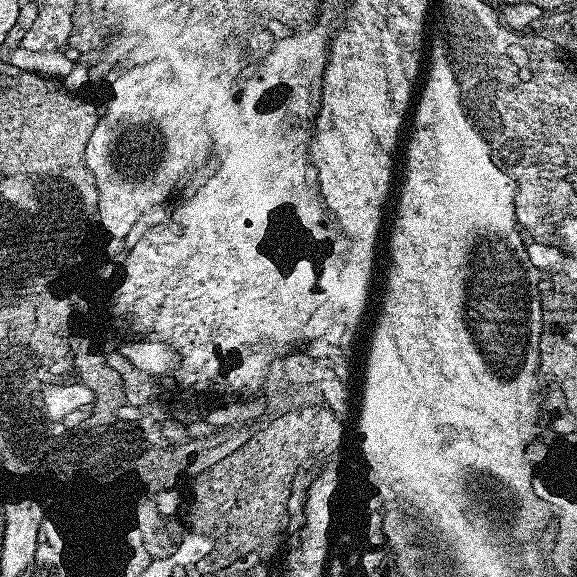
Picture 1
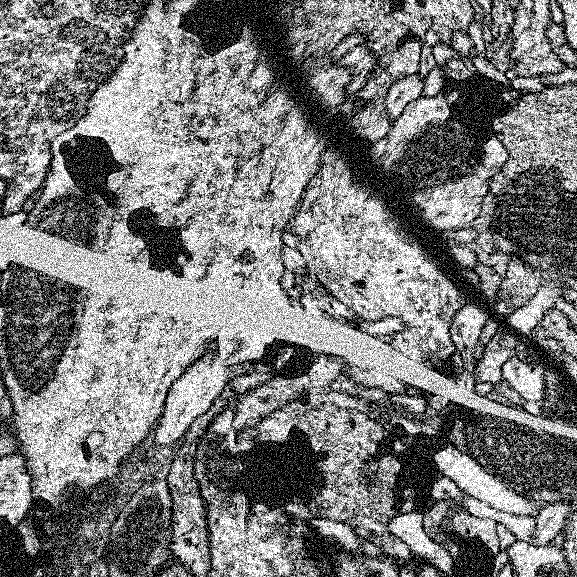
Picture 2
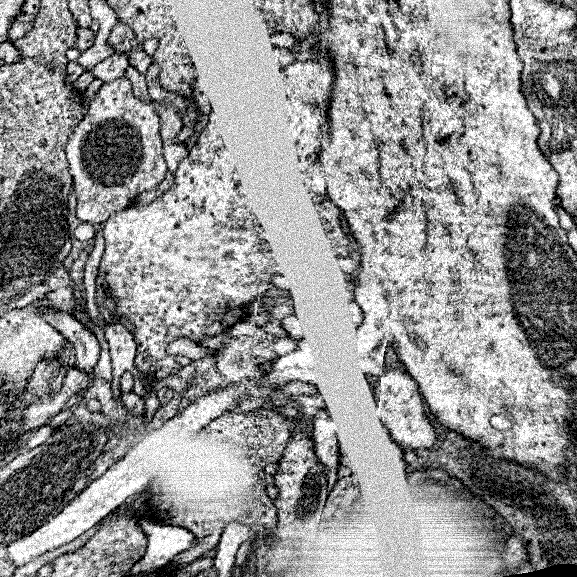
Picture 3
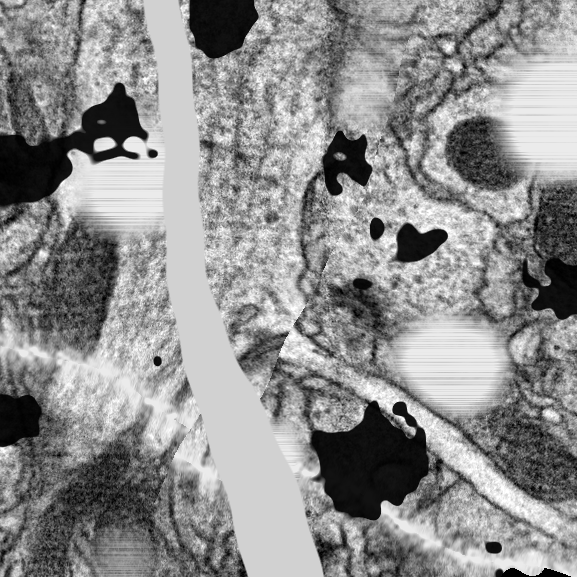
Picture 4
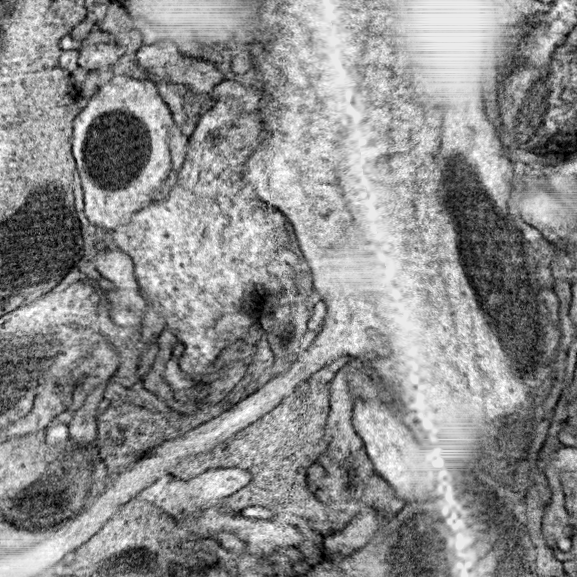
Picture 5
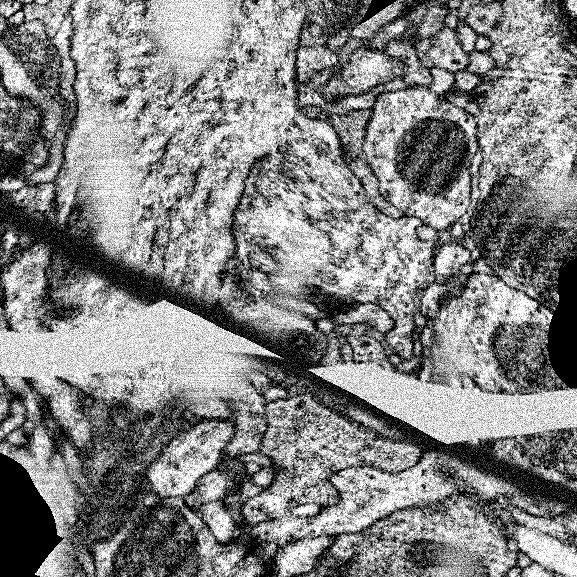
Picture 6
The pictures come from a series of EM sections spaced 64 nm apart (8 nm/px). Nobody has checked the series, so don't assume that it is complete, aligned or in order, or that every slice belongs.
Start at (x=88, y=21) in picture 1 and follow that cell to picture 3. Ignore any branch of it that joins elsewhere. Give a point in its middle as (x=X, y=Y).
(x=86, y=39)

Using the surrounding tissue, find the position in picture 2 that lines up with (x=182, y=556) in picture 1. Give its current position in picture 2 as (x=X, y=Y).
(x=421, y=540)

